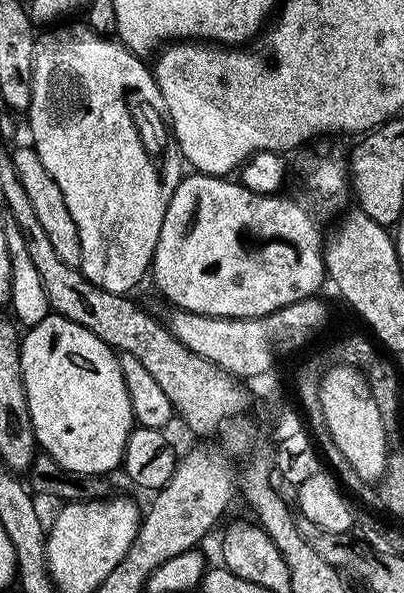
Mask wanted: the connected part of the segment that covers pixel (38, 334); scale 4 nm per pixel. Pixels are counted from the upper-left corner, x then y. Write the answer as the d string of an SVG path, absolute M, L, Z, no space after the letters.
M53 313L23 332L20 352L30 417L43 454L49 455L61 469L73 476L104 477L109 474L107 471L115 467L117 470L124 462L126 441L134 426L130 397L117 352L99 340L90 329Z

